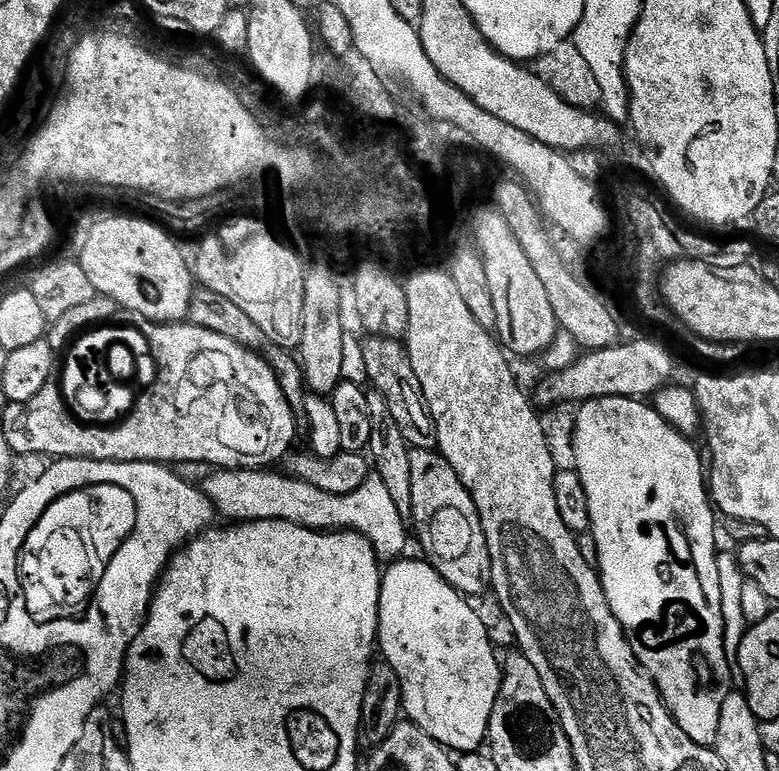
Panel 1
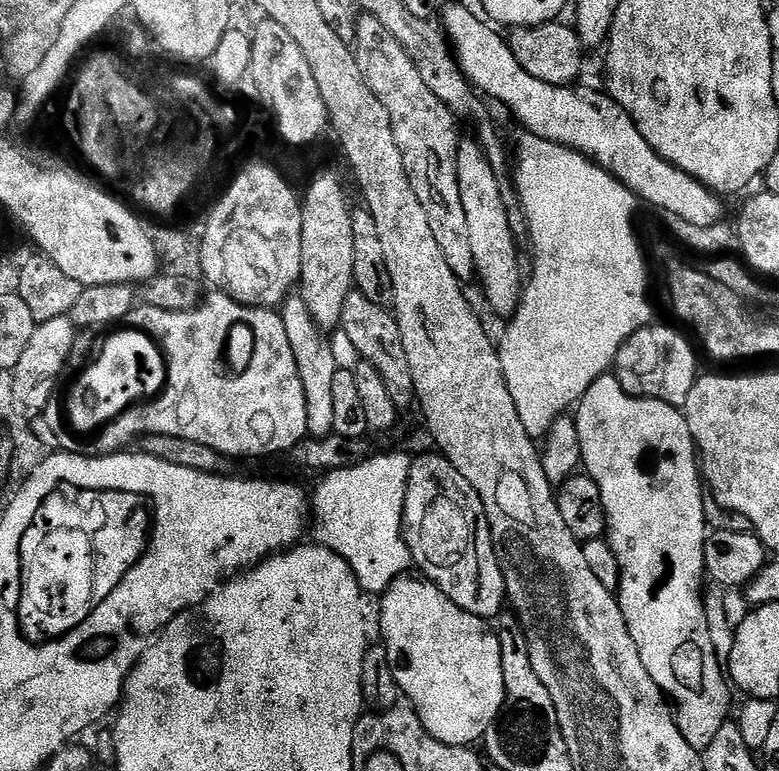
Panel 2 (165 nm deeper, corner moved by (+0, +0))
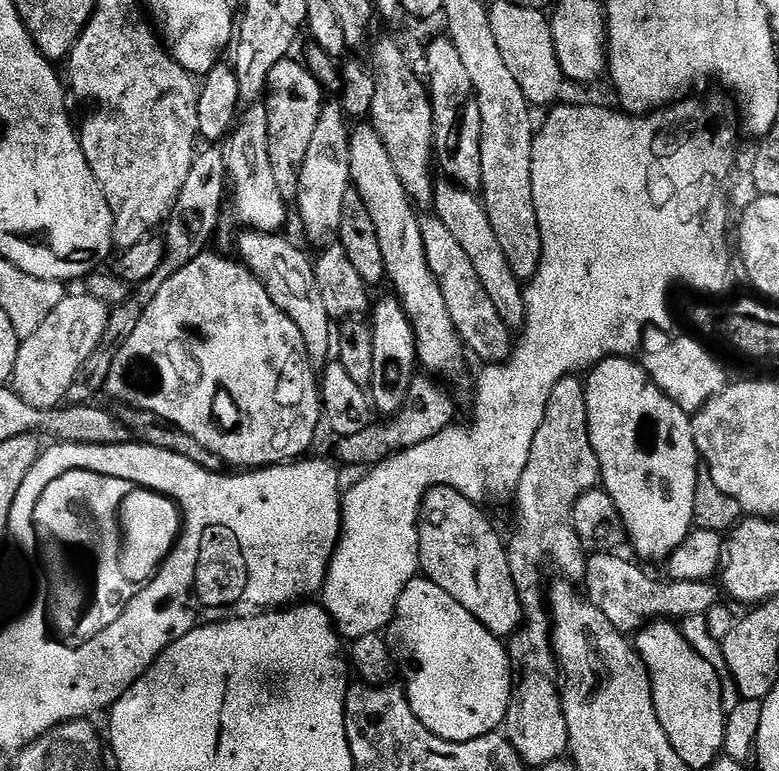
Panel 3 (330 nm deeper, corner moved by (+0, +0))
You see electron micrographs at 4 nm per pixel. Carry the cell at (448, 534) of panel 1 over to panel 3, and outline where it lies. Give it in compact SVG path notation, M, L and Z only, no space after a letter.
M433 488L426 493L420 507L420 567L427 579L442 586L442 590L446 590L450 598L466 606L466 610L470 610L470 614L474 614L474 618L478 618L482 626L489 628L496 636L510 638L520 627L522 619L518 590L514 590L505 541L500 541L495 526L480 508L483 507L477 501L466 498L453 488Z

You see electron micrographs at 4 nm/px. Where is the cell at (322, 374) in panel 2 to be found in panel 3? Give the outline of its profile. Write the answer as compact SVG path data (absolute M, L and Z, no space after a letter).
M241 231L236 240L236 248L240 251L239 259L248 271L255 274L256 279L266 286L266 294L298 326L298 334L308 347L308 356L313 365L323 366L329 363L334 352L334 320L326 314L326 305L322 303L322 294L318 290L316 269L313 261L296 244L291 244L284 234L271 232Z

